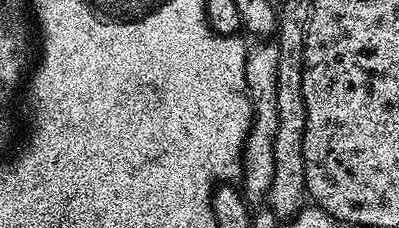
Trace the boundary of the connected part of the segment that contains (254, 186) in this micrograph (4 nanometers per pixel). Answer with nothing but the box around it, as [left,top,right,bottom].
[240,40,280,203]

